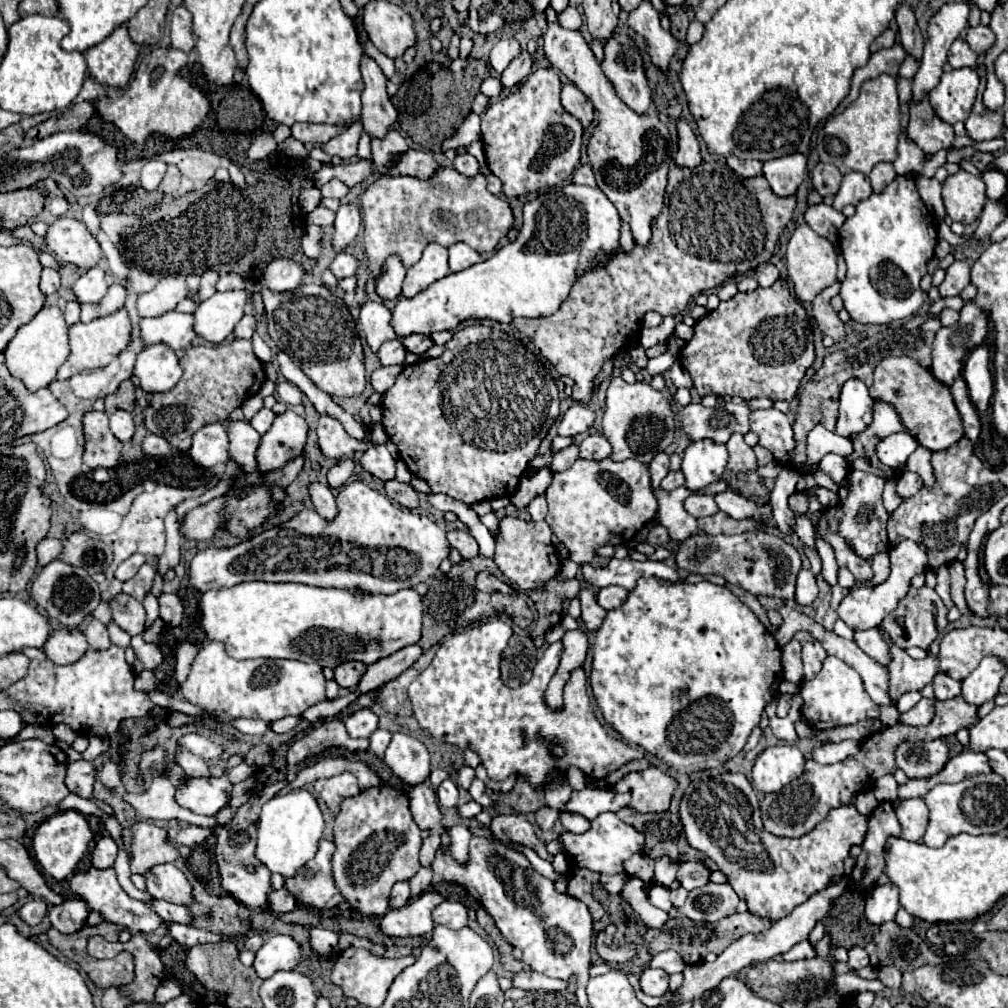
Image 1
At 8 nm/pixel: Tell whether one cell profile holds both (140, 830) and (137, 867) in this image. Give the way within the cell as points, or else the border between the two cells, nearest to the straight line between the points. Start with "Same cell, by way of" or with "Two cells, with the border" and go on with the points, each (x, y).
Same cell, by way of (138, 849)

